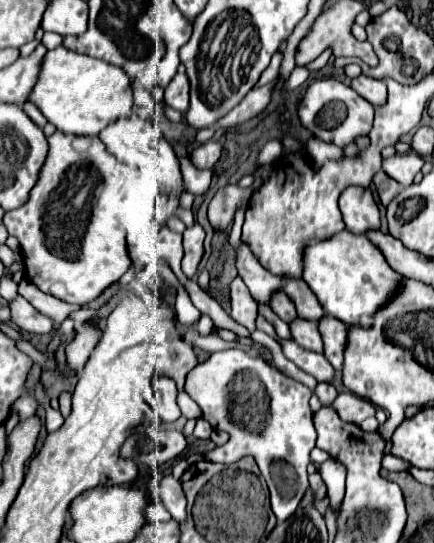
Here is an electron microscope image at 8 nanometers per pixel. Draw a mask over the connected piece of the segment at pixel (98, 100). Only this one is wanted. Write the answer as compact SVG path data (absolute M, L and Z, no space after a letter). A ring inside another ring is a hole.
M58 46L46 52L42 74L30 102L42 110L42 114L56 126L56 130L76 136L98 136L106 126L134 114L134 96L128 74L98 58L72 52L66 46Z

